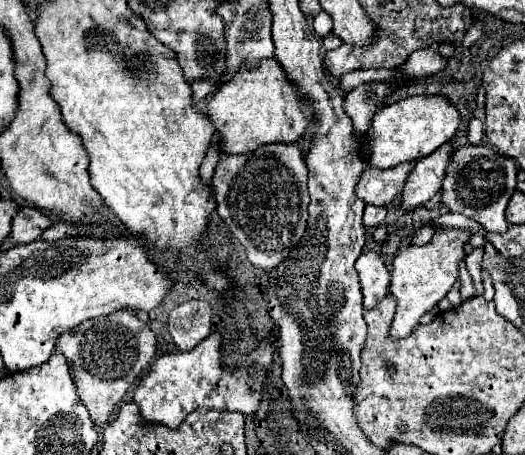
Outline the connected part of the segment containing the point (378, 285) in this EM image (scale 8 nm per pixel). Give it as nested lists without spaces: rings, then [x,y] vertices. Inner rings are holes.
[[[372,250],[362,252],[354,268],[360,278],[360,286],[364,294],[364,308],[370,310],[374,308],[374,304],[378,304],[378,300],[382,300],[388,294],[388,286],[390,286],[388,268],[384,264],[382,254],[372,252]]]

